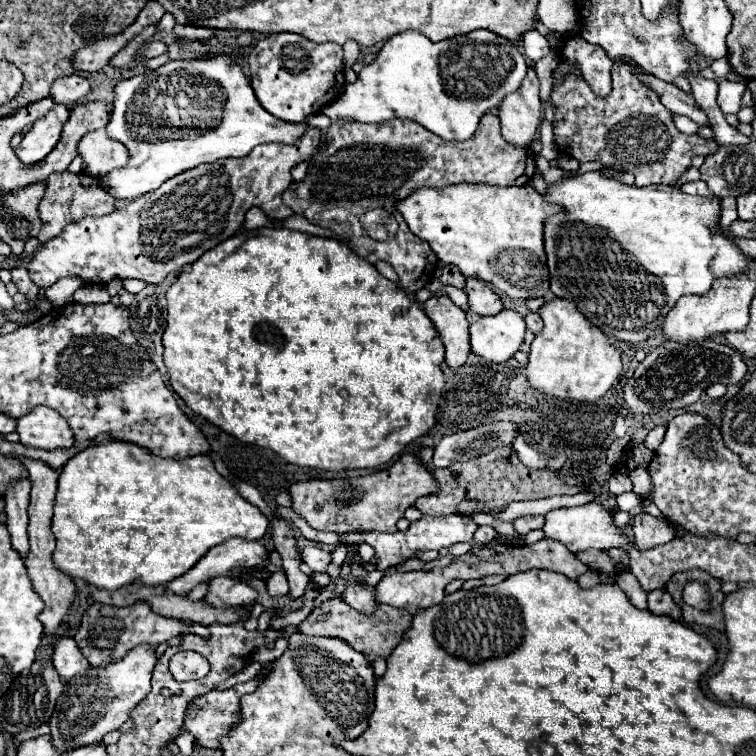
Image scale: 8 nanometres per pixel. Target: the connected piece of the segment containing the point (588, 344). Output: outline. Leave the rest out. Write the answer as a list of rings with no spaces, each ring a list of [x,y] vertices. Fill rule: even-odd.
[[[552,298],[538,310],[544,320],[544,328],[530,344],[530,356],[526,376],[530,384],[544,394],[574,400],[598,400],[602,398],[622,372],[620,352],[608,342],[608,336],[590,324],[582,312],[570,302]]]

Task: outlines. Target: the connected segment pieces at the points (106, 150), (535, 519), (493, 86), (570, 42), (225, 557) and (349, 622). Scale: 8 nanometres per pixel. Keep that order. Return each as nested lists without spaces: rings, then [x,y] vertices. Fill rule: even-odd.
[[[105,128],[88,132],[78,144],[78,156],[82,158],[82,172],[88,176],[104,176],[128,162],[128,150],[124,144],[112,140]]]
[[[524,516],[514,520],[514,528],[522,536],[526,536],[532,530],[542,530],[542,526],[544,526],[544,516]]]
[[[408,30],[390,38],[376,60],[364,66],[358,80],[354,84],[346,84],[342,96],[328,104],[328,108],[322,112],[330,120],[352,122],[386,122],[392,118],[410,118],[442,140],[468,140],[472,138],[482,114],[494,112],[506,94],[520,88],[526,70],[528,64],[520,52],[520,44],[508,42],[506,38],[500,38],[488,30],[474,30],[444,42],[432,42],[424,34]]]
[[[580,34],[566,36],[564,48],[560,50],[560,66],[554,74],[554,82],[562,82],[564,76],[570,72],[572,66],[578,66],[584,80],[590,84],[596,96],[608,96],[612,90],[610,80],[610,68],[612,60],[606,56],[606,52],[600,46],[588,44]]]
[[[228,538],[222,544],[214,546],[192,570],[184,576],[172,580],[168,588],[176,594],[188,594],[194,586],[204,580],[212,580],[222,574],[230,574],[236,566],[256,568],[264,560],[264,544],[262,542],[248,542],[242,538]]]
[[[330,598],[330,600],[322,602],[318,608],[314,608],[312,614],[302,624],[298,624],[296,630],[306,636],[340,638],[346,644],[350,644],[356,652],[364,654],[366,660],[370,660],[370,664],[372,664],[376,658],[388,658],[392,654],[392,650],[400,644],[404,632],[410,626],[412,626],[412,614],[408,610],[380,604],[374,614],[362,614],[362,612],[356,612],[354,608],[350,608],[348,604],[344,604],[342,600]]]

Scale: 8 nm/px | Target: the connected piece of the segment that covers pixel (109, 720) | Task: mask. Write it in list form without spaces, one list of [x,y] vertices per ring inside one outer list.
[[[136,646],[124,658],[106,664],[104,668],[88,668],[84,674],[68,680],[64,692],[50,716],[52,742],[58,754],[86,744],[100,744],[102,736],[118,730],[130,710],[140,704],[150,692],[150,676],[156,666],[156,648]]]

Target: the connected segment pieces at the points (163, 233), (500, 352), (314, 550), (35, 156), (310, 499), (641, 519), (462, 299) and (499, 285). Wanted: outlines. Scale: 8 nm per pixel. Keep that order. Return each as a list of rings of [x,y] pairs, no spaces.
[[[308,128],[308,130],[304,132],[304,136],[300,136],[300,140],[298,140],[296,144],[276,144],[276,142],[270,142],[270,144],[256,146],[256,148],[254,148],[248,156],[244,156],[244,158],[226,158],[226,160],[218,160],[218,162],[212,162],[212,164],[200,164],[200,168],[186,170],[184,174],[178,174],[178,176],[166,180],[158,190],[148,192],[146,196],[140,196],[138,200],[126,204],[126,206],[120,208],[120,210],[114,210],[114,212],[108,214],[108,216],[100,216],[100,218],[80,218],[78,222],[68,224],[68,226],[62,230],[60,236],[52,238],[52,240],[48,240],[48,242],[44,242],[44,244],[40,244],[40,248],[38,248],[38,250],[34,252],[34,256],[32,256],[32,262],[30,262],[28,268],[26,268],[28,274],[30,274],[30,280],[32,280],[38,288],[50,288],[54,282],[58,282],[60,278],[66,278],[66,276],[76,276],[76,278],[84,280],[86,284],[108,284],[108,282],[114,280],[114,278],[120,278],[120,280],[124,280],[124,278],[136,278],[136,280],[142,280],[142,282],[146,282],[146,284],[160,284],[170,272],[178,272],[178,270],[184,268],[186,264],[192,264],[192,262],[198,260],[206,250],[214,248],[216,244],[224,242],[226,238],[230,238],[230,236],[234,236],[238,230],[242,230],[242,226],[244,226],[244,214],[246,214],[252,206],[258,206],[270,220],[286,220],[292,212],[284,206],[284,202],[282,202],[282,192],[292,184],[290,170],[292,170],[296,164],[310,160],[310,156],[312,156],[314,150],[318,148],[318,144],[320,144],[320,130],[318,130],[318,128]]]
[[[514,310],[496,316],[482,316],[470,326],[470,346],[476,356],[490,364],[508,362],[524,342],[526,324]]]
[[[308,546],[300,552],[302,560],[310,566],[310,570],[314,574],[322,574],[328,570],[328,564],[330,564],[330,552],[318,548],[318,546]]]
[[[54,104],[52,110],[36,122],[36,128],[32,128],[16,148],[16,156],[20,158],[20,162],[30,166],[44,160],[56,146],[66,120],[68,108],[62,104]]]
[[[404,454],[390,468],[350,478],[350,480],[308,480],[290,486],[292,510],[300,514],[312,528],[324,532],[396,532],[396,522],[404,518],[404,512],[414,506],[422,496],[436,494],[440,486],[436,484],[428,466],[424,466],[418,456]]]
[[[638,514],[634,516],[632,522],[632,530],[636,536],[636,544],[640,550],[648,550],[654,548],[656,544],[666,544],[668,540],[672,540],[676,534],[676,526],[674,522],[670,522],[668,518],[654,518],[650,514]]]
[[[444,286],[444,290],[448,292],[450,300],[452,300],[458,308],[468,310],[468,298],[466,298],[466,294],[464,294],[460,288],[454,288],[454,286]]]
[[[454,184],[448,188],[420,188],[408,194],[396,204],[396,210],[404,216],[408,228],[420,240],[428,242],[440,264],[456,266],[464,276],[478,278],[490,284],[494,290],[510,298],[542,298],[548,294],[550,276],[544,256],[544,218],[562,212],[560,206],[544,202],[544,198],[530,186],[488,186],[488,184]]]

